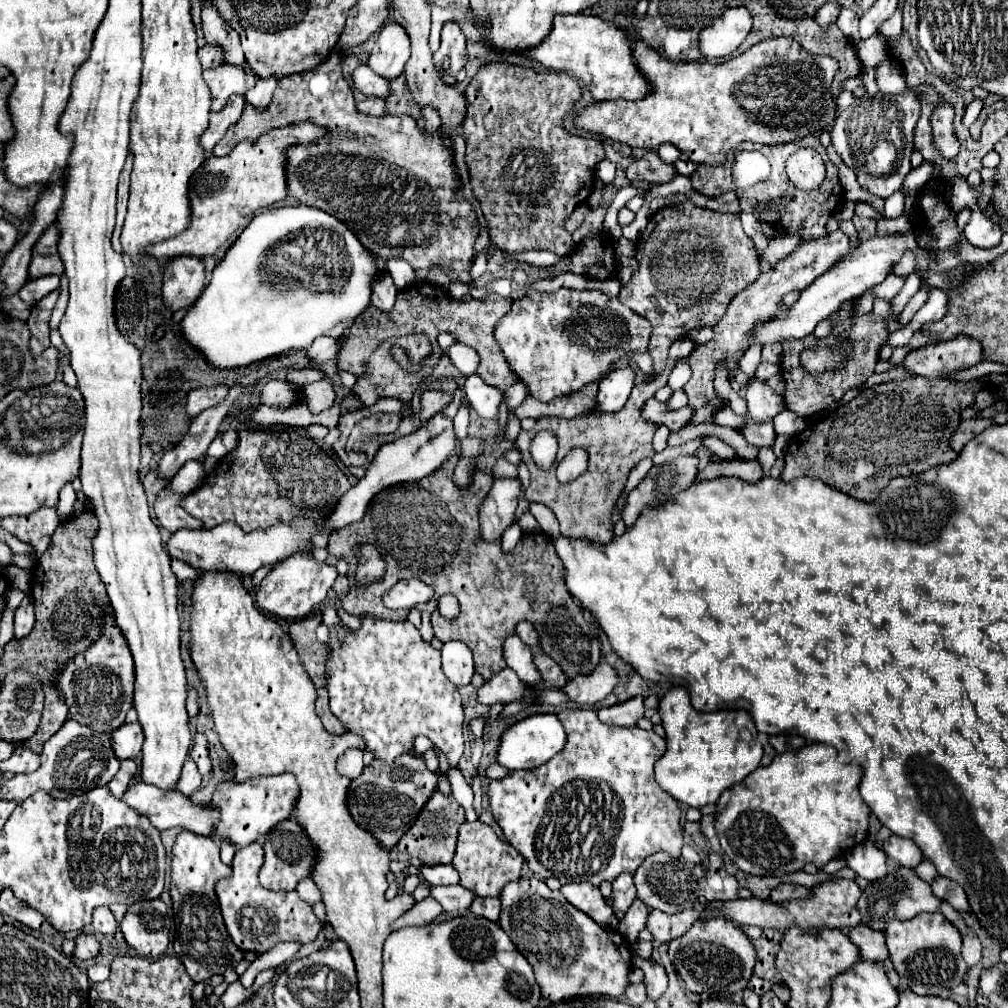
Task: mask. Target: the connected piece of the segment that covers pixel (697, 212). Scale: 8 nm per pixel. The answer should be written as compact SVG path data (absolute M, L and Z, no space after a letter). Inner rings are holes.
M689 201L653 213L637 243L635 259L639 261L639 273L621 289L619 301L653 325L653 335L649 339L653 377L665 369L667 351L677 337L689 333L697 325L717 325L725 315L727 303L761 273L757 249L745 235L739 217L701 209ZM651 297L657 297L665 315L657 315Z

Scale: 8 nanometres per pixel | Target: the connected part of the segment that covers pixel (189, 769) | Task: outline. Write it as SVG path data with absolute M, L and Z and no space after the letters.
M187 759L183 765L183 773L181 773L177 791L183 795L191 795L199 785L201 785L201 775L197 771L197 765L193 759Z

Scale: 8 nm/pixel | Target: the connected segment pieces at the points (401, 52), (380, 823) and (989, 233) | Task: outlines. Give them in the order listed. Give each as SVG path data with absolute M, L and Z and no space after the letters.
M389 19L379 33L379 39L371 51L367 65L381 77L393 79L403 73L407 59L409 59L409 35L399 23Z
M419 755L397 757L391 765L373 761L369 767L363 769L357 779L351 781L347 805L353 819L363 829L367 829L387 849L393 849L403 837L403 833L407 833L407 829L411 829L411 825L417 821L421 809L437 791L437 783L437 773L429 771Z
M979 209L971 213L969 223L965 225L965 237L973 247L991 249L991 247L999 245L1001 235L1003 235L1001 227L995 225L991 219L987 219Z

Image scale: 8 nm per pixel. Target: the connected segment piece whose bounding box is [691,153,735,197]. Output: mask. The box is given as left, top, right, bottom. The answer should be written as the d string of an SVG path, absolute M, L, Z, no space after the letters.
M729 153L727 163L721 167L711 169L707 165L699 165L695 173L691 175L695 191L709 197L717 197L725 191L731 191L731 163L733 161L735 161L735 153Z

